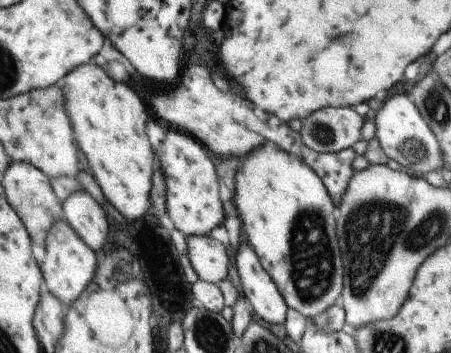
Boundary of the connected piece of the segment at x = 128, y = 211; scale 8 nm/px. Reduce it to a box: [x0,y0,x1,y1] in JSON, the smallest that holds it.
[60,61,155,221]

